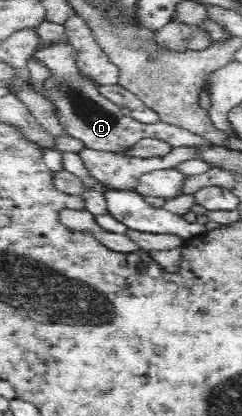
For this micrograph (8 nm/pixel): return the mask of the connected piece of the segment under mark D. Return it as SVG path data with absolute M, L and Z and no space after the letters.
M69 43L47 45L36 49L34 56L43 61L49 69L49 76L42 81L44 96L54 105L56 117L64 127L64 133L79 139L85 147L106 152L123 153L134 146L140 139L155 137L170 143L172 147L212 146L200 135L186 129L163 123L161 121L147 124L124 115L117 104L105 98L99 92L99 84L95 80L83 76L77 68L77 52Z

